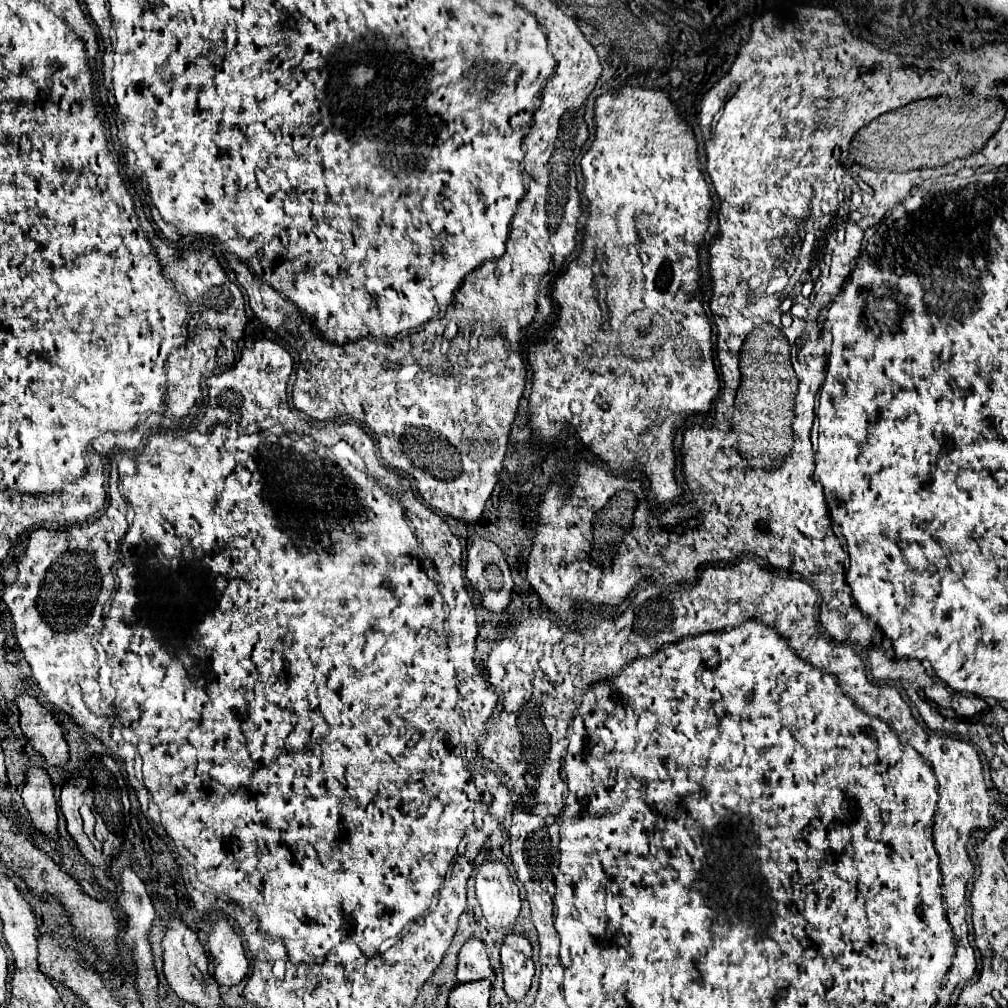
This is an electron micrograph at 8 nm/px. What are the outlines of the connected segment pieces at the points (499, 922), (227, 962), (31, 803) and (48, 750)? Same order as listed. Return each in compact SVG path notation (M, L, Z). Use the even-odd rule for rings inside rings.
M487 860L479 866L475 876L477 900L483 910L485 920L493 928L509 930L519 916L521 898L515 880L511 878L505 864L497 860Z
M219 918L209 934L209 950L215 962L215 980L219 986L233 986L239 984L247 970L249 960L245 956L241 938L233 932L225 918Z
M29 768L21 796L35 830L45 834L51 842L57 842L57 802L49 776L39 768Z
M19 696L17 706L21 712L21 730L33 750L41 754L47 764L65 768L69 762L69 750L57 718L33 696Z

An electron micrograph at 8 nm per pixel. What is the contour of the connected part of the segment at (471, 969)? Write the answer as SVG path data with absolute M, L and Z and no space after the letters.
M471 938L463 944L457 960L457 972L455 978L463 982L475 982L475 980L489 980L493 978L493 966L489 962L489 956L485 952L485 942Z

